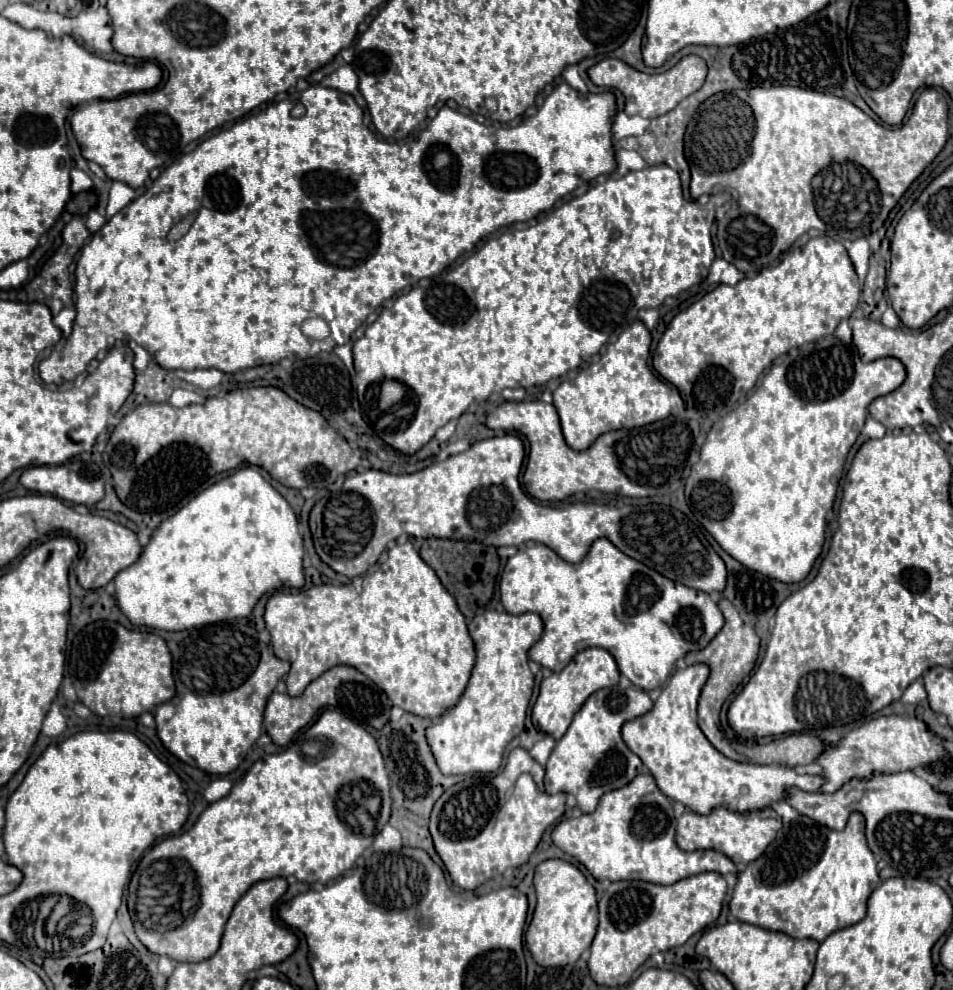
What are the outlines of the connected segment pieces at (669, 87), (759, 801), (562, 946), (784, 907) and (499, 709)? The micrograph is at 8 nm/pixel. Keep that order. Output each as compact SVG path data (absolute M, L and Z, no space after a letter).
M691 54L691 56L685 56L683 60L679 60L671 70L667 70L663 74L645 74L645 72L631 68L629 64L625 64L619 58L605 58L605 60L597 62L595 66L591 66L587 70L587 74L593 84L611 86L625 94L625 114L657 118L665 112L673 110L683 98L687 98L689 94L697 92L703 86L705 78L707 78L707 64L703 58Z
M693 664L677 670L663 688L653 710L625 722L623 726L625 744L649 768L657 780L657 788L667 798L681 802L697 814L709 814L715 808L727 808L731 812L763 810L771 802L783 800L791 786L807 792L819 792L825 784L825 778L821 776L797 774L789 766L735 762L711 746L697 724L698 700L707 676L709 668L705 664Z
M545 860L535 868L537 906L525 932L527 948L539 966L567 966L590 948L597 932L597 896L583 872L565 860Z
M851 814L843 832L829 830L807 816L797 816L789 822L789 826L777 832L777 838L767 846L763 856L739 872L729 902L729 912L739 922L747 922L771 932L783 932L791 938L811 938L823 942L835 930L843 930L865 918L867 898L879 882L877 862L865 842L865 820L861 814Z
M481 610L473 616L469 622L469 634L475 642L477 650L477 660L475 668L471 672L469 684L459 698L457 706L447 710L441 720L437 720L429 730L429 746L433 750L433 756L437 758L437 766L443 774L467 774L471 772L489 773L499 770L503 762L503 752L505 746L523 730L525 726L525 716L533 692L533 674L529 670L529 648L541 638L543 634L543 622L537 614L527 612L527 614L507 614L507 612L497 612L497 610Z

